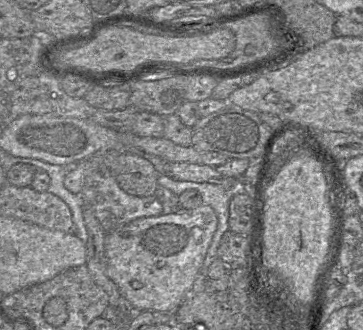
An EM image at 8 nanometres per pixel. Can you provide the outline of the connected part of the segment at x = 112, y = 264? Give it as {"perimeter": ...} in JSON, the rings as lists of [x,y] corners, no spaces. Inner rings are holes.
{"perimeter":[[[204,204],[189,211],[133,220],[105,234],[106,275],[117,285],[135,312],[174,312],[183,300],[195,291],[197,278],[217,224],[216,213]]]}

